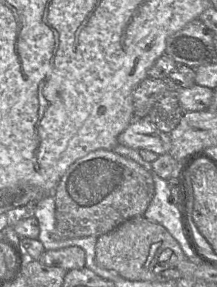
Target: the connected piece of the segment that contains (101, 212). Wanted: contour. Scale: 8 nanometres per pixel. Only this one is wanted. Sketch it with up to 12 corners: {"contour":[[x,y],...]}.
{"contour":[[98,149],[55,190],[56,234],[99,237],[155,194],[137,162]]}

